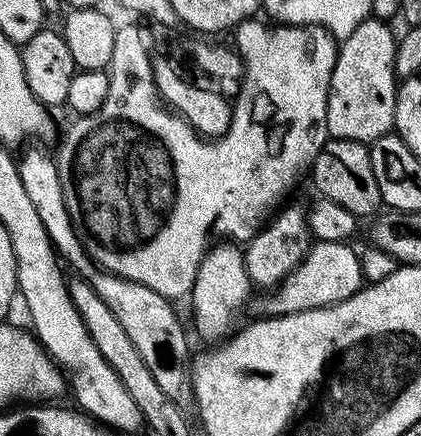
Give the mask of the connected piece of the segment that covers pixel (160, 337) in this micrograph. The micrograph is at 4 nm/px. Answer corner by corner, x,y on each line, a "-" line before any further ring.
41,144
30,145
33,147
25,155
20,155
17,167
19,168
19,176
23,176
23,188
27,188
27,196
31,196
31,204
35,204
35,212
39,212
39,220
43,220
43,228
47,228
47,236
53,242
53,246
56,247
58,255
67,263
68,269
70,271
73,269
77,273
74,275
78,279
89,282
91,288
95,288
95,292
99,292
99,298
107,304
107,308
111,308
111,312
115,312
115,316
119,319
119,324
123,324
123,328
127,328
127,336
131,336
131,344
135,344
136,350
139,351
139,356
143,356
147,368
151,368
151,376
155,376
155,384
159,384
159,388
163,388
163,392
167,392
167,396
180,410
192,411
195,403
193,400
189,338
185,335
185,330
181,327
181,322
177,319
176,312
173,311
174,303
170,299
164,298
159,292
155,292
155,288
147,288
147,284
132,282
126,278
121,278
118,274
111,274
108,270
102,270
89,257
88,252
83,248
83,244
77,239
77,234
73,230
71,216
67,212
65,194
61,190
61,181
57,175
57,163
54,155
50,151
48,154
43,147
37,145

